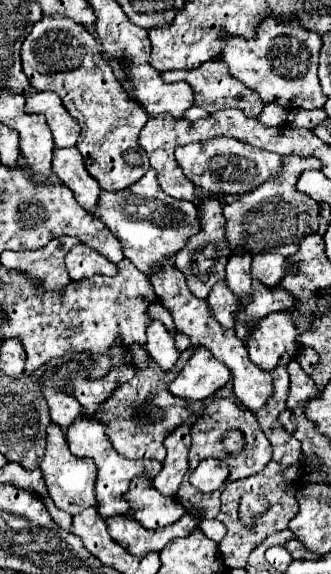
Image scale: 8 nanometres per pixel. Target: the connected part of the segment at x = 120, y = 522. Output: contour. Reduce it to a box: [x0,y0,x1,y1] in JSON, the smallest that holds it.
[107,513,197,555]

